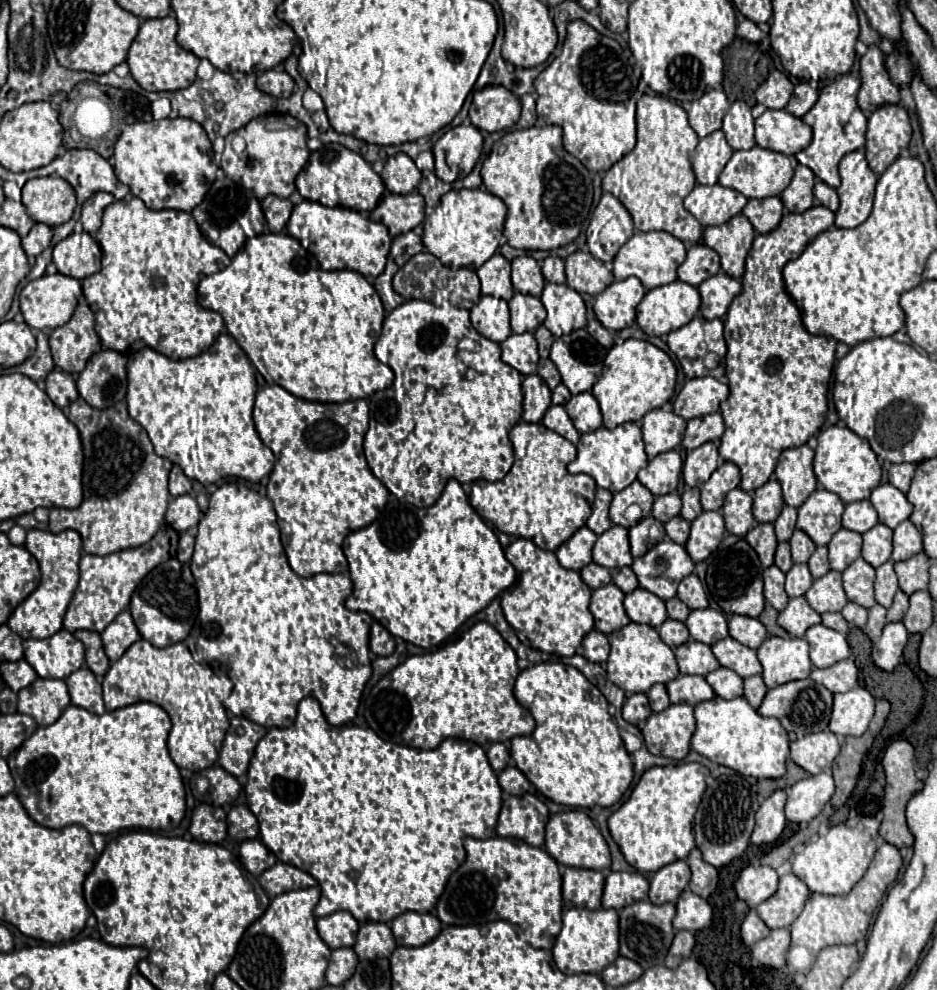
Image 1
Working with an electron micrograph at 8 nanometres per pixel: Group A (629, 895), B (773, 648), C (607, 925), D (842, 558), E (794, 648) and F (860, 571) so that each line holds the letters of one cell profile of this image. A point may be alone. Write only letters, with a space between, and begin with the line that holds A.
A
B E
C
D
F

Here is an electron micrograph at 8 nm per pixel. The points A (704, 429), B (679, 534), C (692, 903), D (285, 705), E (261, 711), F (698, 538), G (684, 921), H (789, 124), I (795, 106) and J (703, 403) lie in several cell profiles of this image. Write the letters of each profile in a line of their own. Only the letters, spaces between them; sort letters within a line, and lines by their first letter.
A
B
C G
D E
F
H
I
J

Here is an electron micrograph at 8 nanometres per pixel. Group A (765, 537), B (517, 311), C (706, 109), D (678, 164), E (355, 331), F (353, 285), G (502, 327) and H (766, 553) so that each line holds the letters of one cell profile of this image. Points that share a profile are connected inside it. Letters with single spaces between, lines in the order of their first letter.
A H
B
C
D
E F
G

